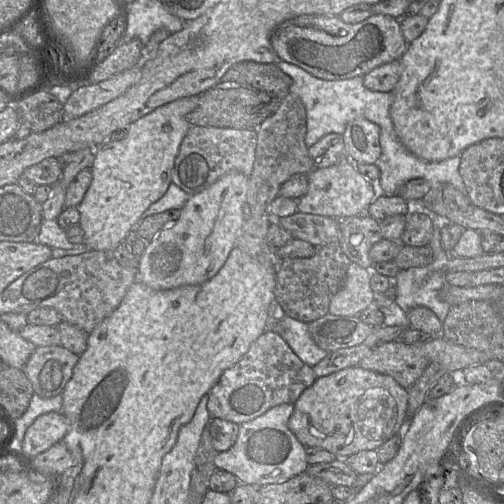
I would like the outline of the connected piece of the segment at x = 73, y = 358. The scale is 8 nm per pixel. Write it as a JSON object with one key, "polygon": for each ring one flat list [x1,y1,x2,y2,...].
{"polygon":[[61,345,36,347,22,370,35,394,52,398,62,394,79,358]]}

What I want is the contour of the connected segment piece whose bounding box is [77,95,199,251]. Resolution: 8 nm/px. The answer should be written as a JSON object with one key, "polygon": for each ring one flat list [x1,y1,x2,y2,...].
{"polygon":[[192,95,164,104,131,123,125,130,108,138,95,148,95,159,91,167,92,182,77,207,80,212,79,224,84,232,84,244,91,250,116,249,128,233,139,225,139,219,146,209,159,200,172,183,172,172,180,145,190,124,186,115,199,103,199,96]]}

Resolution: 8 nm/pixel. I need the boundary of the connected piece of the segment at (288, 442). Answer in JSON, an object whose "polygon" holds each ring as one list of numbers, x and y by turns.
{"polygon":[[280,404,267,410,255,419,240,424,239,434,233,446,216,454,214,465,236,476,239,483,264,486,283,483,305,472,310,466,306,447,288,428,294,404]]}

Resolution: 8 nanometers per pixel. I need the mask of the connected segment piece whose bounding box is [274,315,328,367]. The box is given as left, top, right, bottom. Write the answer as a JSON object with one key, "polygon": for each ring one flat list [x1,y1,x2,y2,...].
{"polygon":[[285,315,274,327,294,353,307,365,313,367,323,360,328,352,319,348,312,339,308,324]]}

